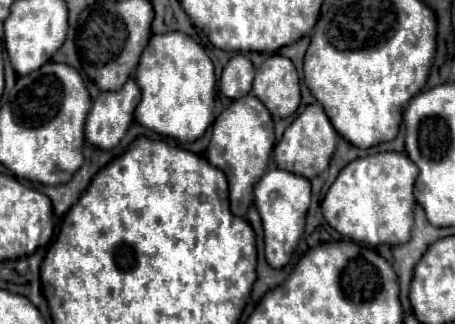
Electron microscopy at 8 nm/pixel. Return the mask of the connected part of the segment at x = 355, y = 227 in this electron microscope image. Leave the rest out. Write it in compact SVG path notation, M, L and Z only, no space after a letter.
M379 152L373 156L357 158L341 170L337 180L331 184L327 196L323 198L321 202L323 218L342 236L368 247L377 247L381 244L389 244L389 246L405 244L411 236L411 226L413 226L415 178L417 178L417 166L409 162L409 156L405 152Z

